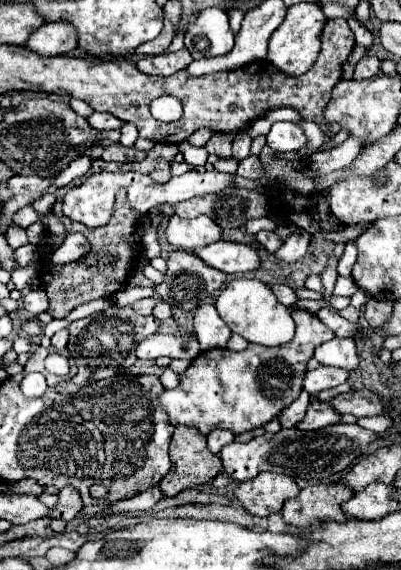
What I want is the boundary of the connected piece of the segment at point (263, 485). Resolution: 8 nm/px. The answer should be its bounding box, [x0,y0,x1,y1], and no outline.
[233,473,299,517]

